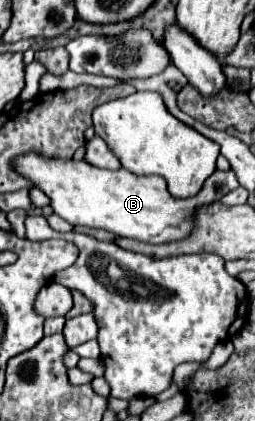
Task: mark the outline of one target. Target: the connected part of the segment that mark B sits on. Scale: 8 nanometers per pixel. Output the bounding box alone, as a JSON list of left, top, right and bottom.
[17,154,239,244]

